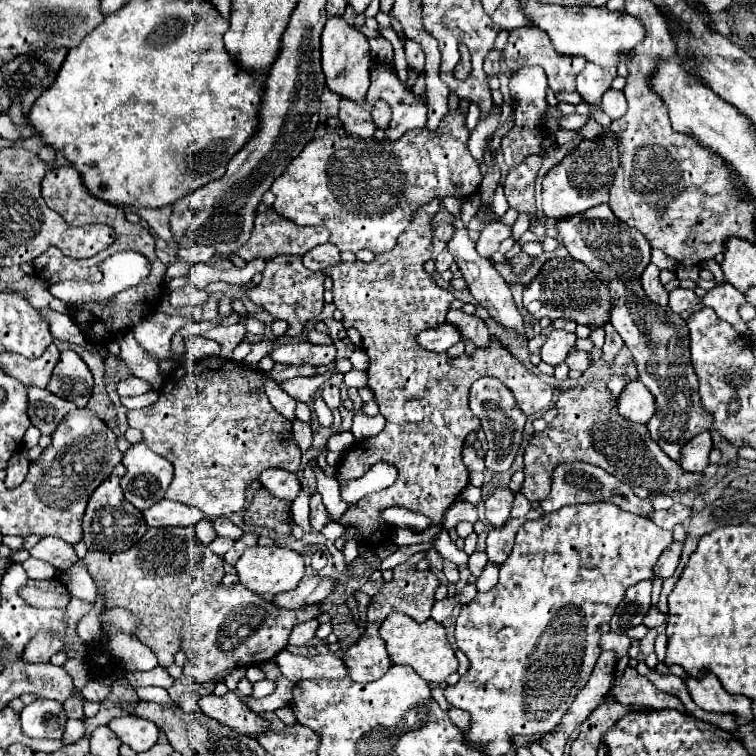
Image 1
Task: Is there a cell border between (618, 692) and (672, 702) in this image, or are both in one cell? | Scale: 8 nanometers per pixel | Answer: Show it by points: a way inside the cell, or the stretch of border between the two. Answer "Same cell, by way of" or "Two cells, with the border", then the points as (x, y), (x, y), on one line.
Same cell, by way of (645, 697)

